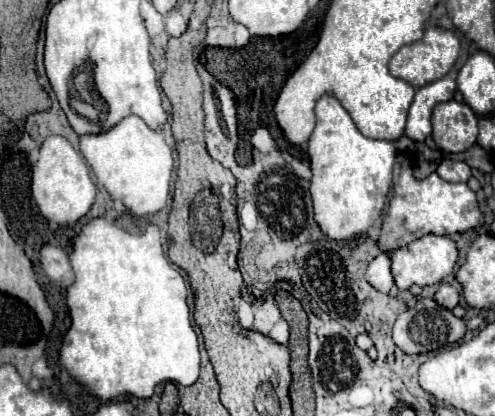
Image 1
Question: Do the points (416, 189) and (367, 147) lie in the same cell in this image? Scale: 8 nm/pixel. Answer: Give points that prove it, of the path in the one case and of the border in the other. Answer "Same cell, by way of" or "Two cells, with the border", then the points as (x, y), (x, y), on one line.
Two cells, with the border (379, 222), (382, 220), (390, 192), (392, 192), (391, 183), (395, 159), (401, 149)

